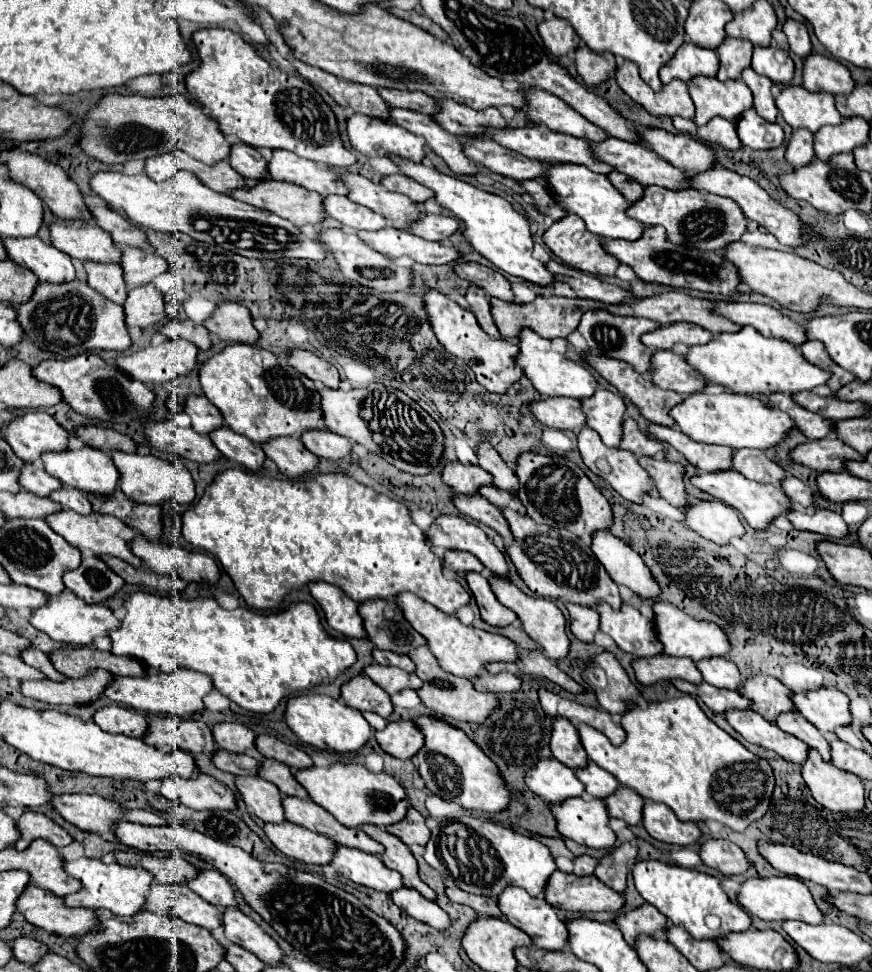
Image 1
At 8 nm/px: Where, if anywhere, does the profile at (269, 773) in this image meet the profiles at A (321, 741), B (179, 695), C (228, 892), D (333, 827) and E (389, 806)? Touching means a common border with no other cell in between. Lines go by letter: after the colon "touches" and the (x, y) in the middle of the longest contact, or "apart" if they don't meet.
A: apart
B: apart
C: apart
D: touches (296, 797)
E: touches (301, 785)

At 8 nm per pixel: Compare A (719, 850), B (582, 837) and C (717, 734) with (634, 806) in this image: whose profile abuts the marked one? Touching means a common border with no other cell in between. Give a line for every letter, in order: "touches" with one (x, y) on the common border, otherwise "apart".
A: apart
B: touches (606, 809)
C: touches (633, 790)

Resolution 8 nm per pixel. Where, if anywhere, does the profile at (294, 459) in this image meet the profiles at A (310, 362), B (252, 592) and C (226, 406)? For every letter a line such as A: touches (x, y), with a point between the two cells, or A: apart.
A: apart
B: touches (297, 477)
C: touches (281, 436)

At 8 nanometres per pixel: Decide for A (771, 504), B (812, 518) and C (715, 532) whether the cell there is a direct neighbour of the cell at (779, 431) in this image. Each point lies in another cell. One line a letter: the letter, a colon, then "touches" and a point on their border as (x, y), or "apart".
A: apart
B: apart
C: apart

